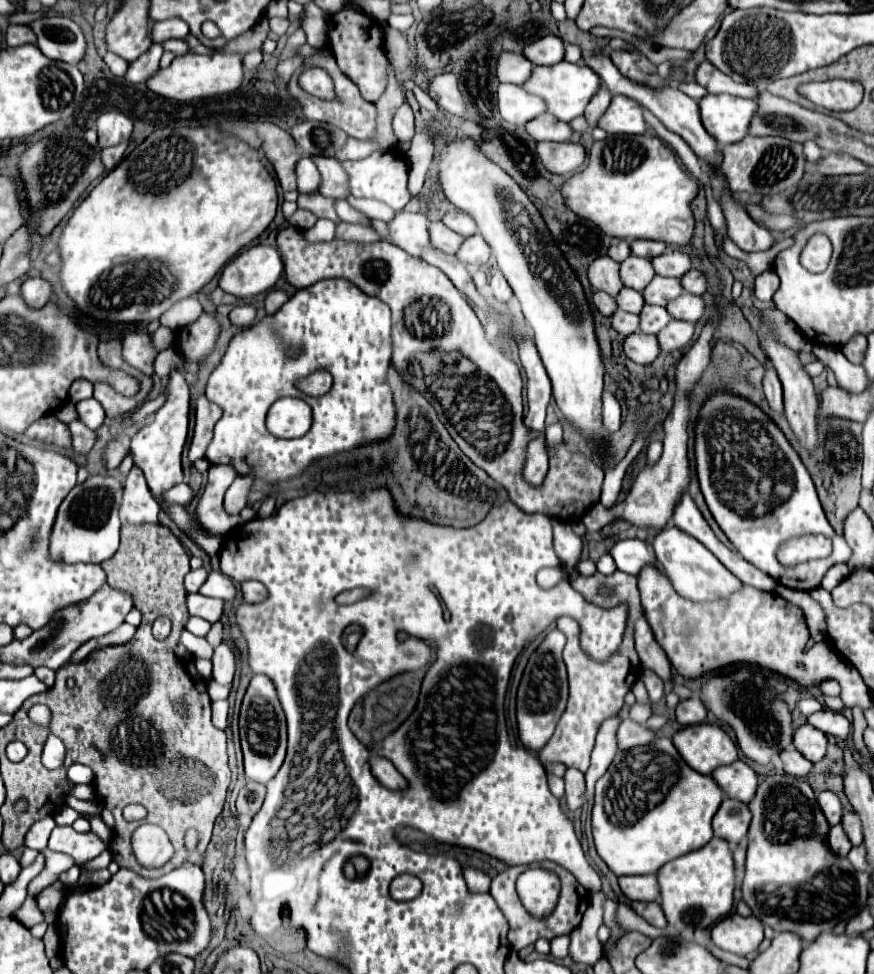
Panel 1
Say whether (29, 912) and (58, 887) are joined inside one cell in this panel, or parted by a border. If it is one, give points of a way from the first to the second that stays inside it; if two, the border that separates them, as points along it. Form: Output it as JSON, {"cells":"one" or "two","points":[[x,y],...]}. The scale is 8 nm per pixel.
{"cells":"two","points":[[35,896],[39,904],[40,910],[42,910],[42,914],[44,915],[44,921]]}

